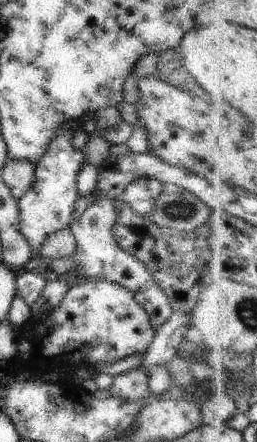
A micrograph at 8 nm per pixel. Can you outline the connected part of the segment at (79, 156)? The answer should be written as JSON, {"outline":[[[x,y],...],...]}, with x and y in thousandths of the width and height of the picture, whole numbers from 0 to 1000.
{"outline":[[[241,283],[218,296],[218,310],[187,328],[187,342],[136,373],[140,405],[132,405],[117,432],[70,457],[78,523],[125,559],[121,584],[152,579],[179,536],[276,507],[280,482],[296,477],[296,459],[311,446],[296,405],[304,405],[311,382],[339,369],[327,339],[292,337],[280,328],[280,312],[300,292],[300,285]]]}

